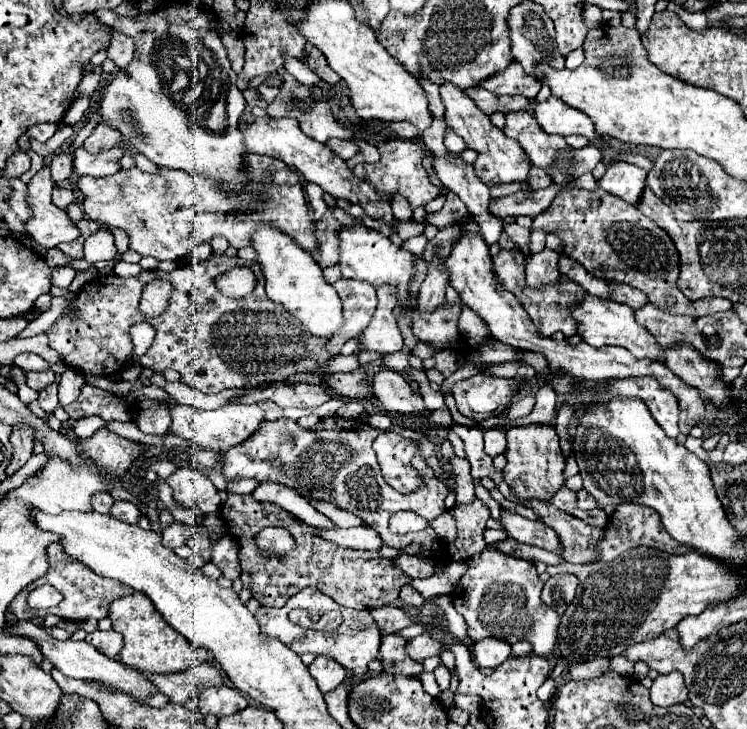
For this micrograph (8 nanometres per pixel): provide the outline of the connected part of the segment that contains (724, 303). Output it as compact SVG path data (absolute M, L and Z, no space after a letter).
M565 190L561 192L553 204L543 210L539 216L535 216L531 230L545 230L549 234L555 234L563 240L565 244L565 254L573 260L577 260L589 274L597 278L611 278L617 282L631 284L639 288L641 292L647 294L649 302L655 304L659 310L667 310L669 314L693 314L693 316L705 316L721 310L731 310L731 300L725 298L701 298L701 300L687 300L687 296L677 288L677 278L679 278L679 252L669 238L653 220L649 220L645 214L641 214L637 208L633 208L629 202L611 196L607 192L595 190L595 192L585 192L585 190Z

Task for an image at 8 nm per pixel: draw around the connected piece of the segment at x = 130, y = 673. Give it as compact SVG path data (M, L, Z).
M15 620L15 622L7 622L5 628L3 628L5 634L13 634L13 636L25 636L29 640L33 640L43 656L57 668L61 670L65 676L71 676L71 678L81 678L81 680L93 680L93 682L101 682L109 688L117 688L117 690L123 690L127 692L129 696L137 698L137 700L143 700L145 696L149 696L151 692L157 692L153 688L153 684L147 680L145 674L141 674L139 670L133 670L129 666L123 666L119 660L113 660L113 658L107 658L103 652L99 652L95 646L87 644L87 642L75 642L75 640L65 640L65 642L59 642L55 640L51 634L45 632L43 626L37 626L33 624L31 620Z

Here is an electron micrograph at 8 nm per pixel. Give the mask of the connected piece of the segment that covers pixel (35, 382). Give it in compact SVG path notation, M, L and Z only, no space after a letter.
M43 370L43 372L25 372L27 374L27 386L33 390L43 390L49 384L55 382L55 374L51 370Z

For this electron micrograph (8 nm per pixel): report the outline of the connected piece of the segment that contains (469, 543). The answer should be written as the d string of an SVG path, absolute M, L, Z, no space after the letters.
M475 498L467 504L457 504L451 514L457 520L457 538L449 548L449 556L453 560L471 558L487 548L483 540L483 530L489 520L489 508L483 500Z

